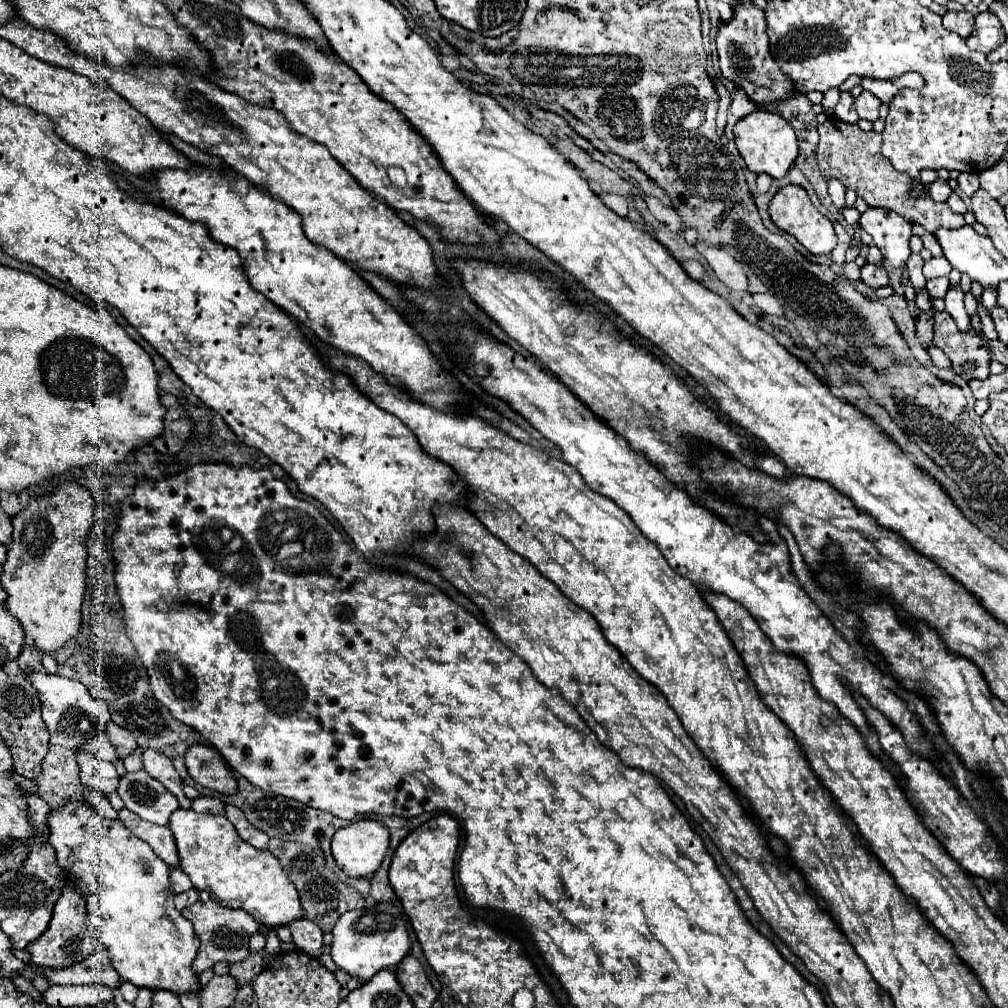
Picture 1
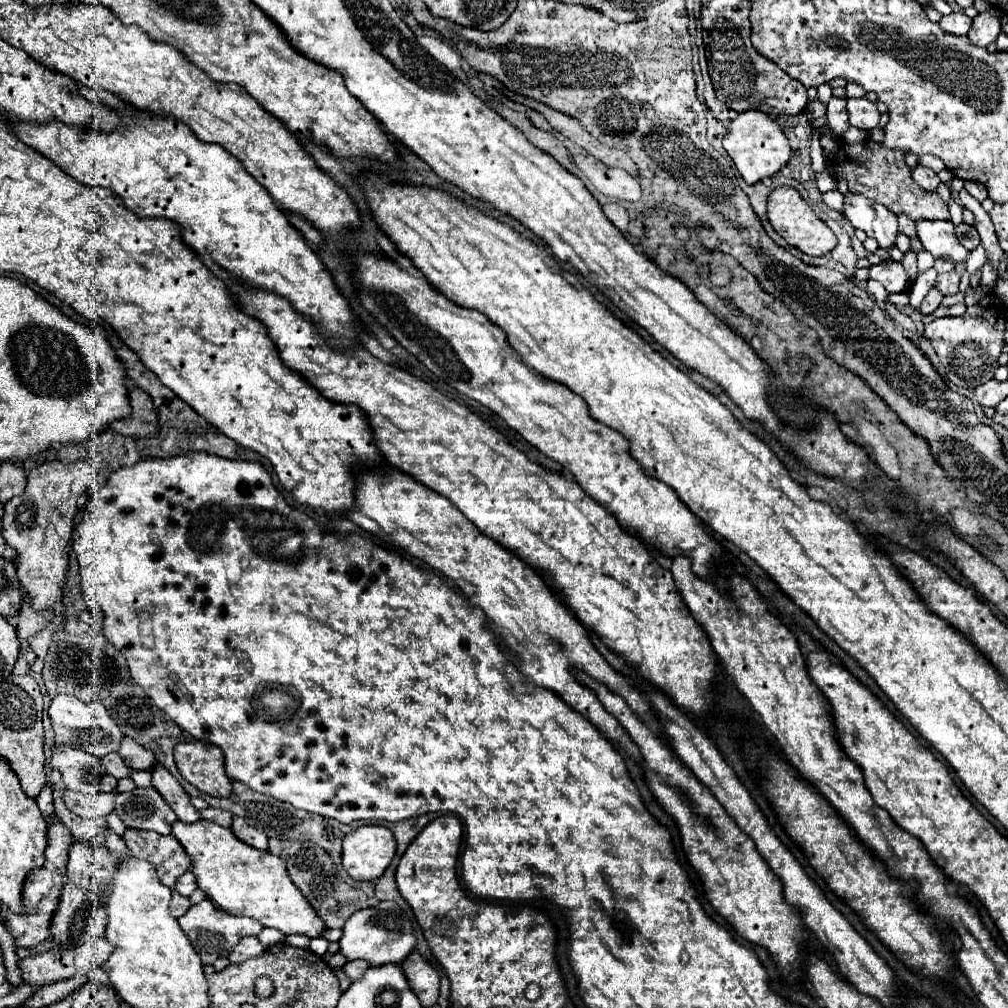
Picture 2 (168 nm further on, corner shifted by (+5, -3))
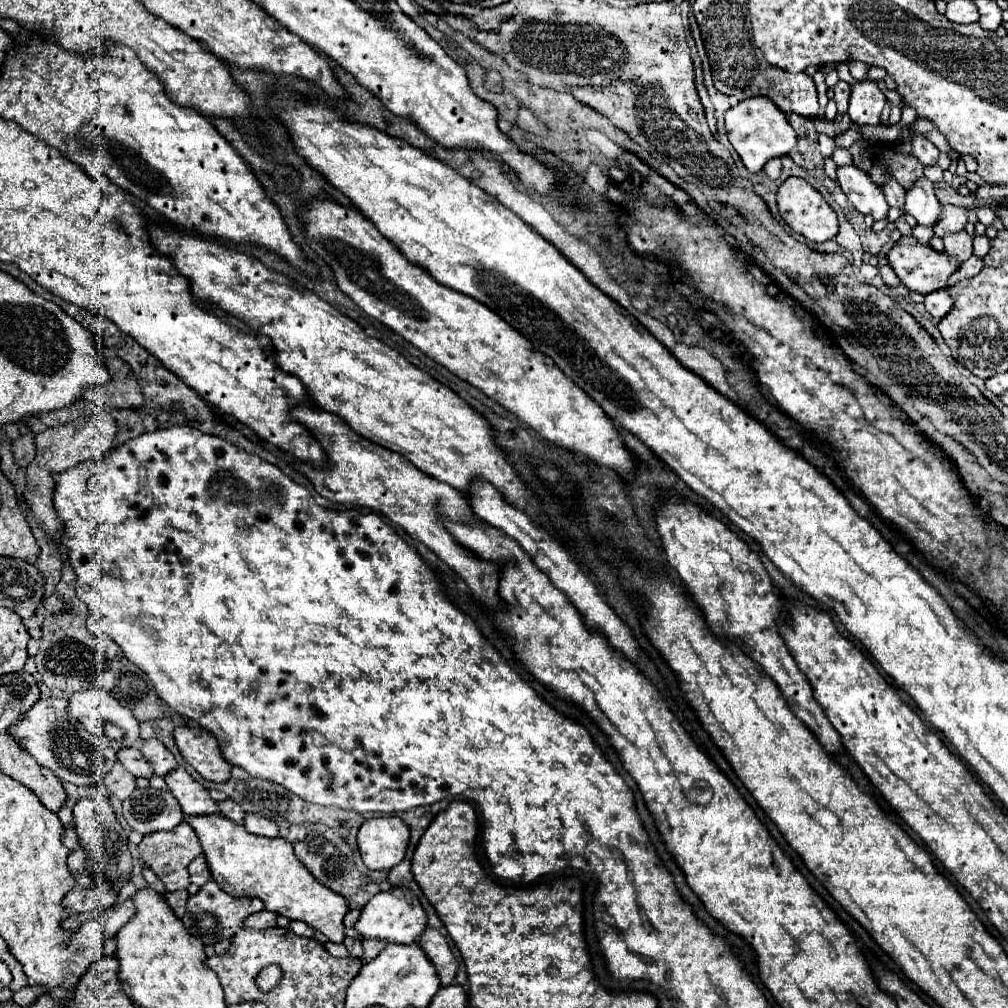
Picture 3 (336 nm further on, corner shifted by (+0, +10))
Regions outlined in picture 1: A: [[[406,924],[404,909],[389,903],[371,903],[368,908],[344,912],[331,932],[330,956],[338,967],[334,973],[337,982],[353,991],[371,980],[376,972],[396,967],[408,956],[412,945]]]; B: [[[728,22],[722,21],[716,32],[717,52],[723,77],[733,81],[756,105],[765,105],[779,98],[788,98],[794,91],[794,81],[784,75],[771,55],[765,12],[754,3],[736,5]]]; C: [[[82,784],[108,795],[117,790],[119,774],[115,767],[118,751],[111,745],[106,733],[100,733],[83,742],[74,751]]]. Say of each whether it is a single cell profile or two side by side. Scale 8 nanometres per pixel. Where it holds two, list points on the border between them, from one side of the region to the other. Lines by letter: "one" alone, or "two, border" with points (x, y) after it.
A: two, border (338, 969), (342, 969), (364, 982)
B: one
C: two, border (76, 753), (88, 752), (114, 763)

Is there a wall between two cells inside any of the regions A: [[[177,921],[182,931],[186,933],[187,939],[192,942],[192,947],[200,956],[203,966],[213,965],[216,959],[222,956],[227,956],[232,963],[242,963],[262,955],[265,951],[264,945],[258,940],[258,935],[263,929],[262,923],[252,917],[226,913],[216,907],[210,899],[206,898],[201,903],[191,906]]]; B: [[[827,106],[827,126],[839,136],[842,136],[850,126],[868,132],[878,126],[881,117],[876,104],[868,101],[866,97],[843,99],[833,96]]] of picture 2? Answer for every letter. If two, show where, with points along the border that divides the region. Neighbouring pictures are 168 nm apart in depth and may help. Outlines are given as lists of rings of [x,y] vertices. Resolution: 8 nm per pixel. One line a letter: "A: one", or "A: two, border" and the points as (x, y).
A: two, border (257, 936), (243, 936), (226, 955)
B: two, border (847, 99), (846, 114), (847, 120), (851, 125)

